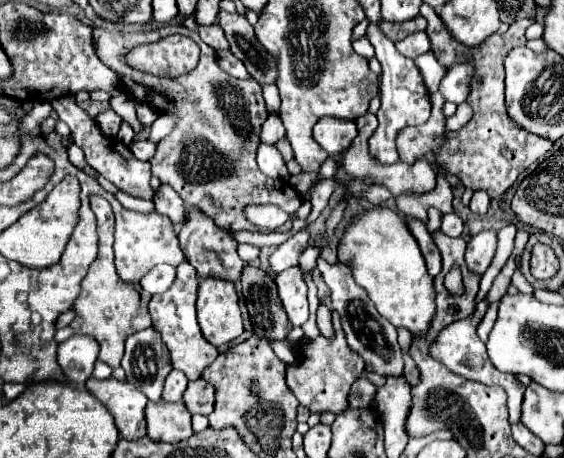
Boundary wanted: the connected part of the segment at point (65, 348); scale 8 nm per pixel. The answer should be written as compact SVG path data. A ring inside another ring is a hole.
M75 334L63 344L59 344L57 354L63 374L75 384L85 384L91 378L95 360L99 356L99 344L91 336Z

